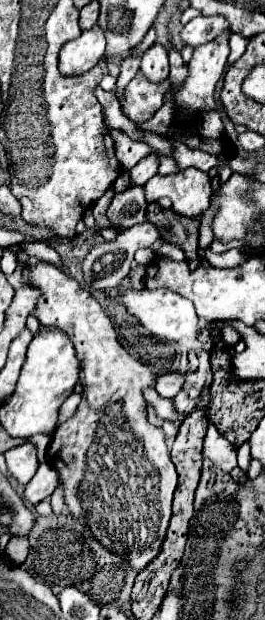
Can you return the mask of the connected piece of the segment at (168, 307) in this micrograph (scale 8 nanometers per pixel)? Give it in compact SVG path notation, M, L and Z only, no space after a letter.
M158 288L158 290L122 290L120 292L122 302L130 314L134 314L154 336L164 338L164 340L198 340L200 334L200 318L196 316L196 310L192 302L168 288Z

